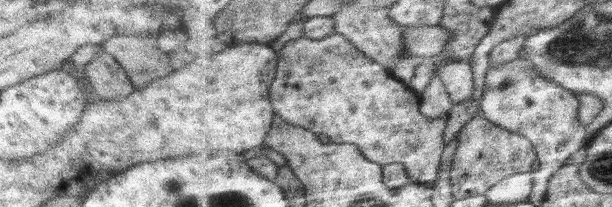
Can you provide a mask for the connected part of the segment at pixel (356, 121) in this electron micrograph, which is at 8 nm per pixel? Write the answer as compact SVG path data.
M333 34L322 40L299 37L279 51L279 71L271 91L273 107L284 120L312 132L326 134L334 143L350 143L360 147L370 161L383 165L402 163L408 167L413 183L435 187L444 163L444 142L450 118L431 120L421 111L422 95L410 89L383 64L358 48L348 36Z

